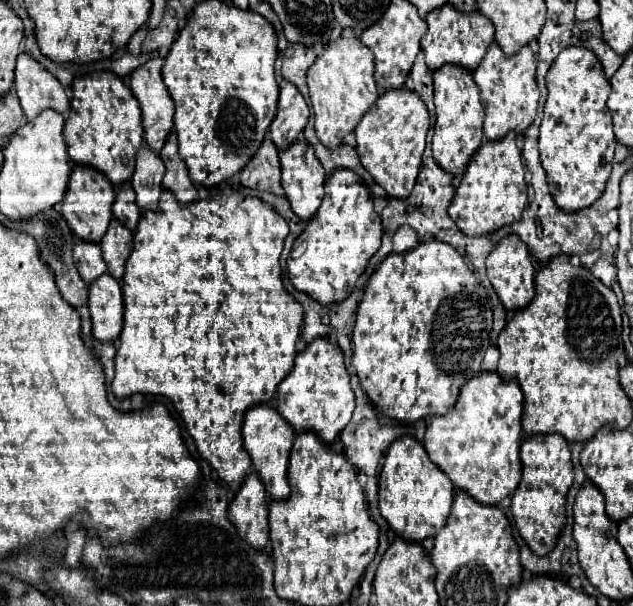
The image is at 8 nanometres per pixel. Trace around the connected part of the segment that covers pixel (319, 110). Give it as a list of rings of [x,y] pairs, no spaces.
[[[344,35],[338,41],[332,41],[322,57],[318,57],[308,69],[308,87],[316,135],[328,149],[338,147],[378,99],[374,81],[374,55],[368,51],[368,47],[362,47],[360,39]]]

